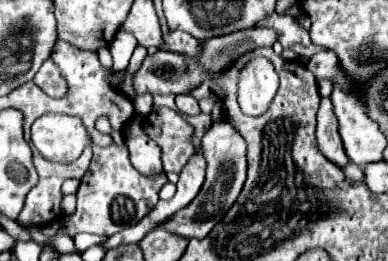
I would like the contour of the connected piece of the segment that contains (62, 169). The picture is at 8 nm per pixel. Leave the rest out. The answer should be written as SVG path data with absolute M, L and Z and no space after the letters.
M87 146L87 150L83 150L83 154L71 164L51 162L43 158L37 148L31 150L33 162L39 172L39 184L27 194L25 208L17 220L43 226L61 218L61 184L67 178L81 180L85 176L91 162L91 146Z

